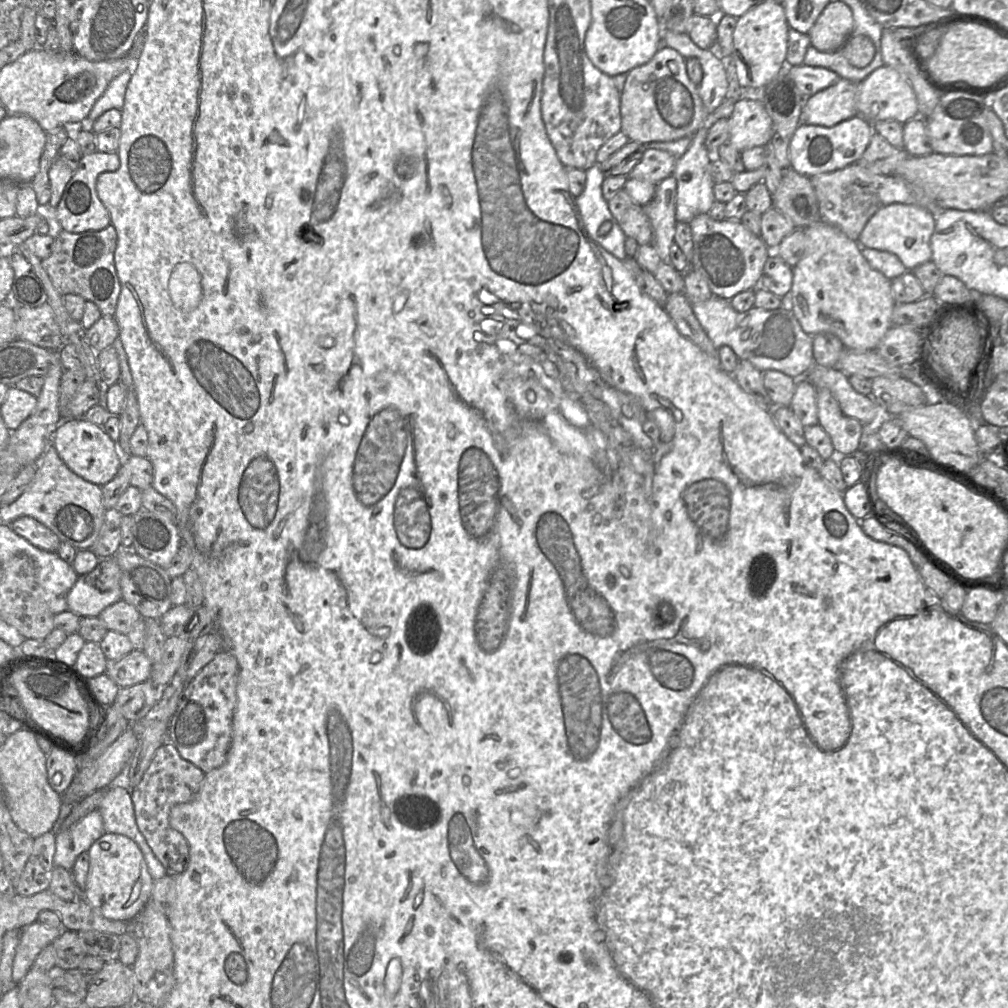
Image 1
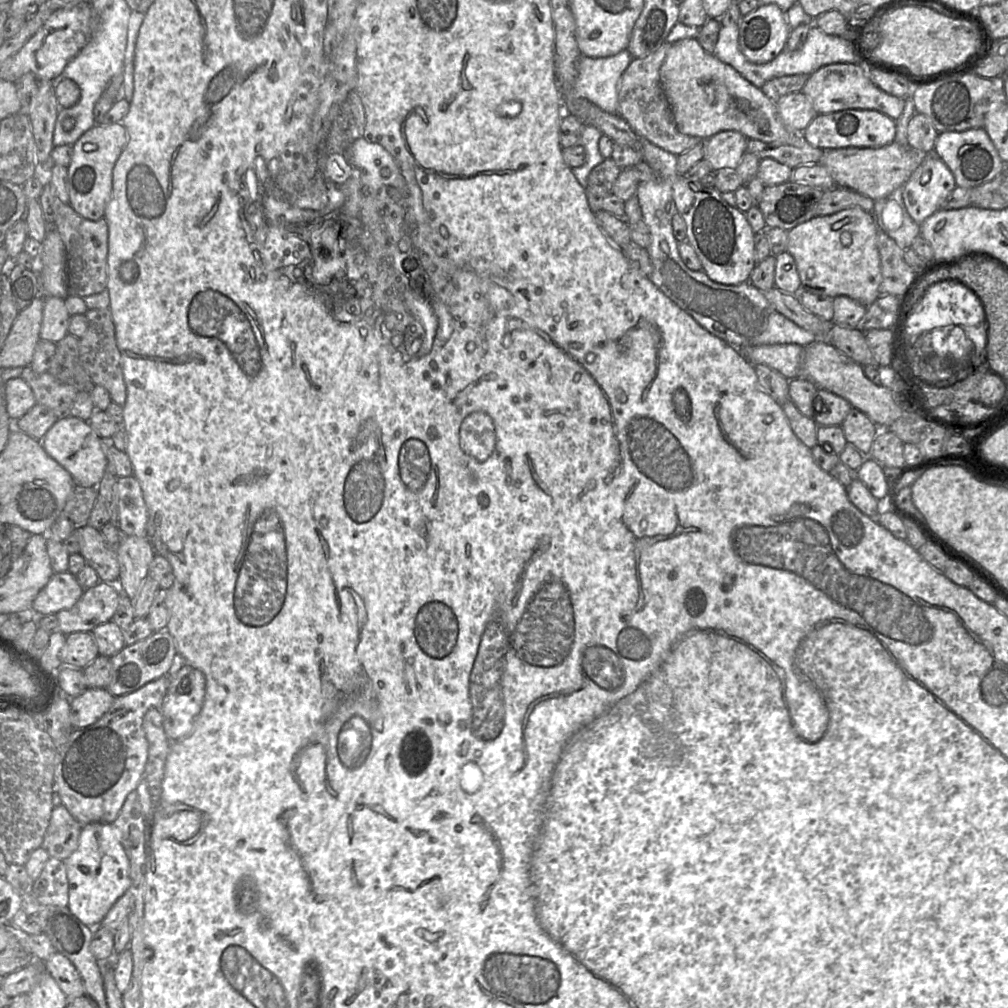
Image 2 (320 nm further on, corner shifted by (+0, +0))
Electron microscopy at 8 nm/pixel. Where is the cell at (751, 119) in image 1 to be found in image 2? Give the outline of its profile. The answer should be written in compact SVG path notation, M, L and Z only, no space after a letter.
M735 130L720 131L705 139L704 159L714 172L720 169L735 169L747 151L747 140Z

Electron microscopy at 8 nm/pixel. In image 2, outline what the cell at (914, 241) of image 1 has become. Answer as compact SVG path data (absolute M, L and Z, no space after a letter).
M935 154L922 157L922 162L902 186L902 198L911 218L921 224L942 209L942 203L956 187L947 165Z

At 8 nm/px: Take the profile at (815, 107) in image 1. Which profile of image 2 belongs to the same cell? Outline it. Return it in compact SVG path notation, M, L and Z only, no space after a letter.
M802 91L782 96L776 107L784 125L791 132L803 132L818 114L811 100Z

